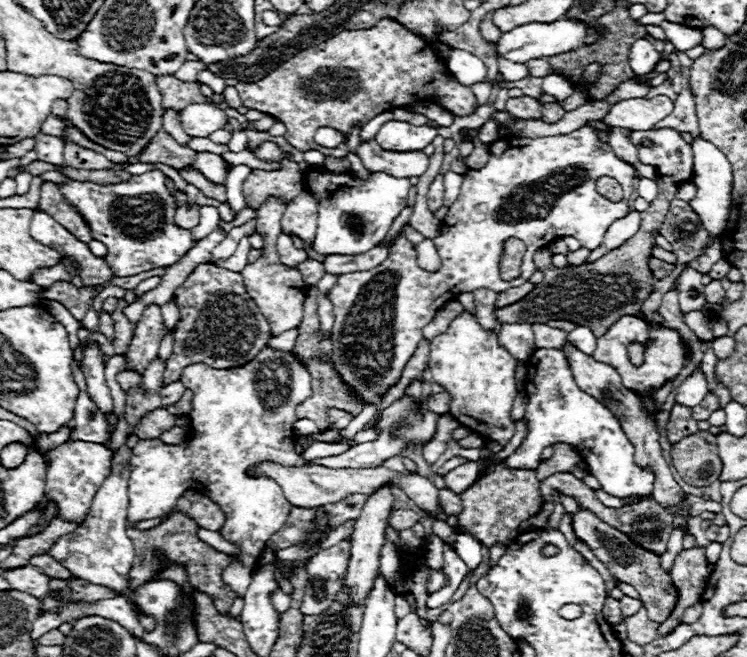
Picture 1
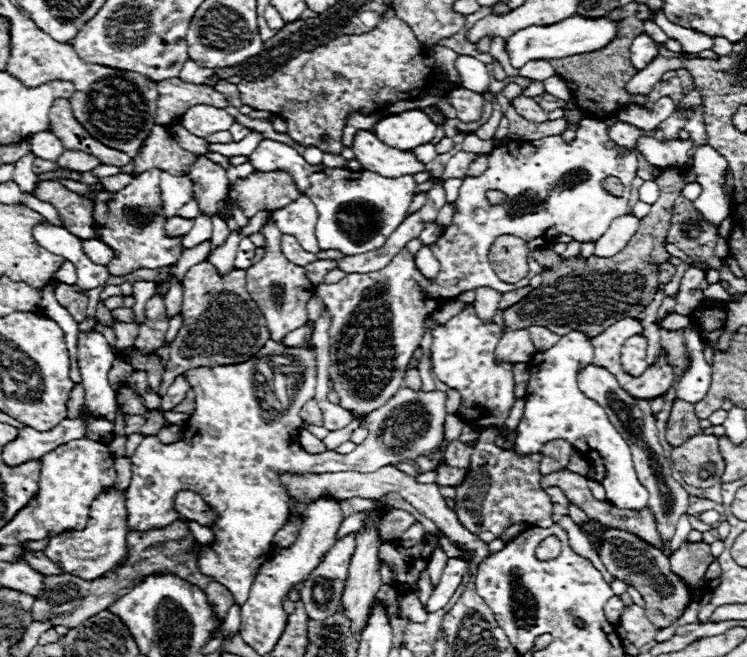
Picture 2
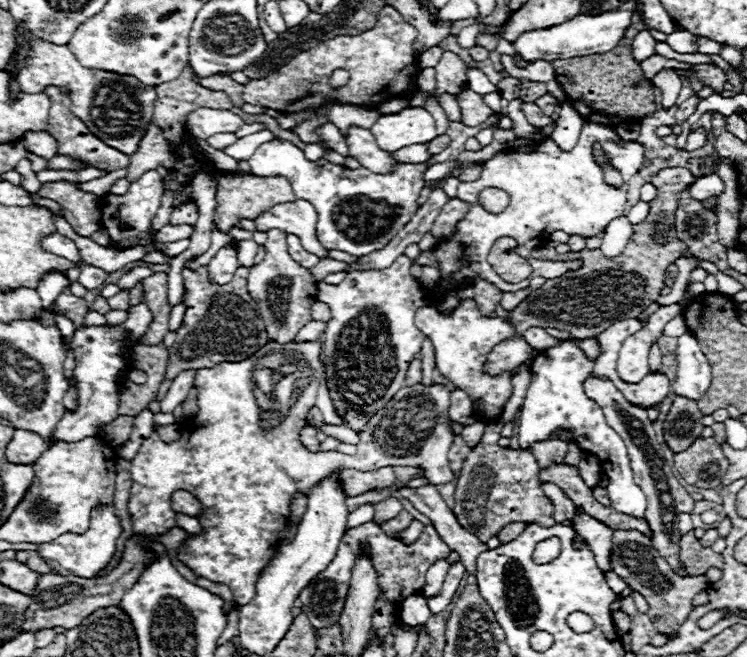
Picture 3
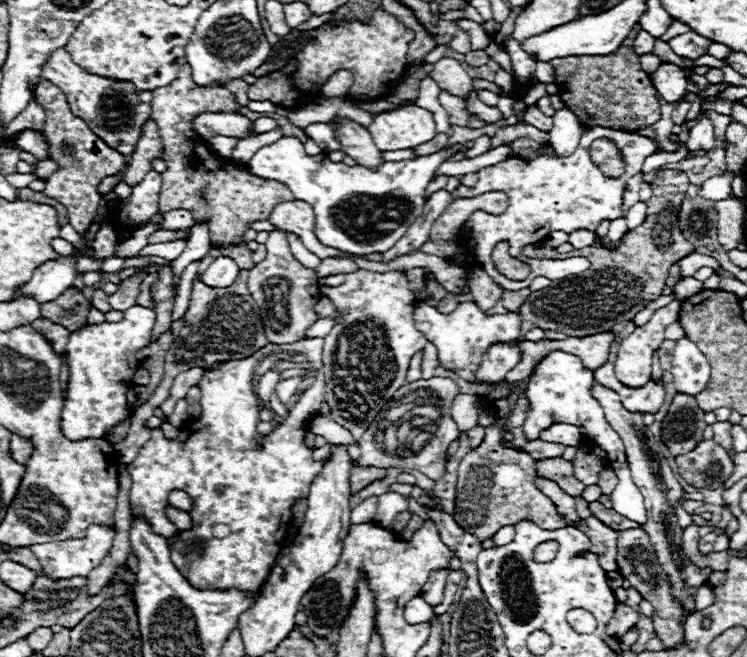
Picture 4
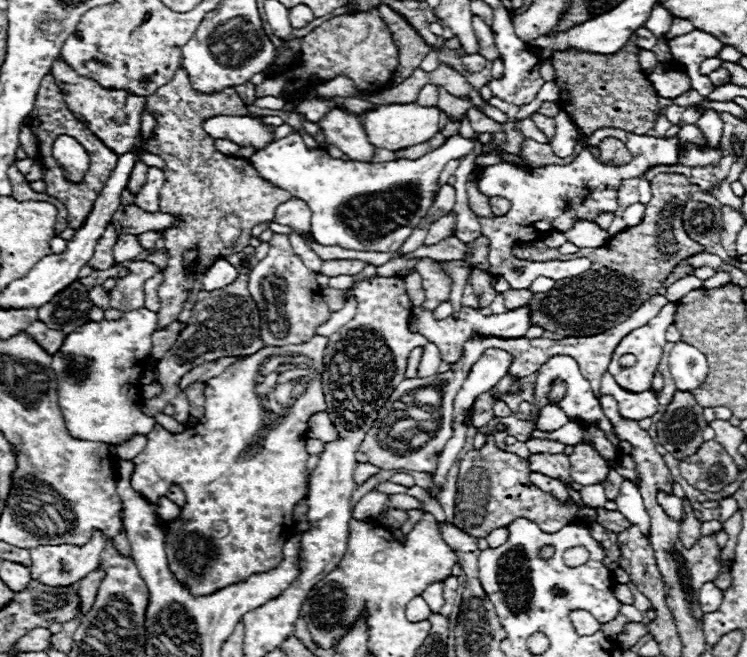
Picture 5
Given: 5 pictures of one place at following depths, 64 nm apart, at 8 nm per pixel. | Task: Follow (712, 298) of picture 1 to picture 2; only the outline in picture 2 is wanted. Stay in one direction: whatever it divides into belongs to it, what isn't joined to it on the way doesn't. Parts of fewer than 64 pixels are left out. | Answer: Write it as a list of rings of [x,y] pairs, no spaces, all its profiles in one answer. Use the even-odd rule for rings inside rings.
[[[719,283],[709,285],[704,291],[703,294],[705,299],[718,301],[721,303],[727,303],[730,301],[730,294],[725,291]]]

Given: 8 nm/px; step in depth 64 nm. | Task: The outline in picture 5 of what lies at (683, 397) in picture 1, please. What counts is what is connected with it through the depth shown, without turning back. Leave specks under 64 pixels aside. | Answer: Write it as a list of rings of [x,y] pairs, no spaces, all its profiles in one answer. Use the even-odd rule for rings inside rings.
[[[676,342],[670,352],[670,374],[676,382],[676,388],[682,392],[692,392],[704,384],[708,376],[706,356],[688,342]]]

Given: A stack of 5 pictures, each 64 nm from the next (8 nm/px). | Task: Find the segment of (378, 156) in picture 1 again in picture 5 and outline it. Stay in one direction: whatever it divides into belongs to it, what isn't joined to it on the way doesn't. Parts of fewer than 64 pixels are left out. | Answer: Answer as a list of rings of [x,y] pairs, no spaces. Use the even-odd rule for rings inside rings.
[[[332,110],[318,124],[324,128],[328,142],[350,156],[350,160],[374,160],[374,146],[368,142],[368,136],[356,116],[342,110]]]

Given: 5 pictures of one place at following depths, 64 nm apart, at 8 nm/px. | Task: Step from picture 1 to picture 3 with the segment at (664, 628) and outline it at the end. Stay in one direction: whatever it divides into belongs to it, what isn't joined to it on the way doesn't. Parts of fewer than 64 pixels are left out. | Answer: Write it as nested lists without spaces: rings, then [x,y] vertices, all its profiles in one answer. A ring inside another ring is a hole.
[[[688,532],[680,540],[680,564],[684,566],[684,570],[688,570],[688,576],[706,574],[706,570],[712,566],[724,566],[722,555],[700,545],[692,532]]]

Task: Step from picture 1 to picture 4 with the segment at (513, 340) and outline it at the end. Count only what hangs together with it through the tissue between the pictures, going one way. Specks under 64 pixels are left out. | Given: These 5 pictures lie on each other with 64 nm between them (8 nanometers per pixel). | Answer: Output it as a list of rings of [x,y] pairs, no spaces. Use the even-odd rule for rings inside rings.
[[[498,344],[492,346],[486,356],[482,358],[482,364],[476,372],[478,380],[490,380],[490,382],[500,382],[506,372],[510,372],[522,358],[520,348],[512,348],[510,344]]]

